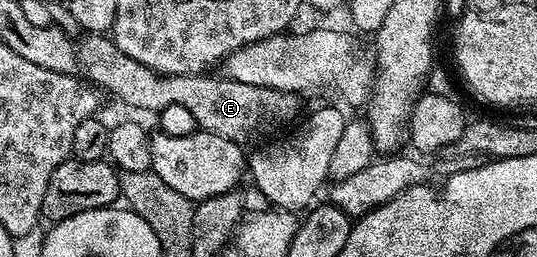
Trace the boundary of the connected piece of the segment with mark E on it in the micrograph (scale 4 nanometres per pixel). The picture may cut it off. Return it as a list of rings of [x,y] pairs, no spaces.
[[[86,34],[81,38],[83,40],[76,44],[81,73],[99,89],[107,88],[112,95],[119,96],[130,108],[143,108],[156,114],[164,110],[164,106],[185,106],[192,118],[196,118],[201,131],[220,134],[220,138],[235,140],[240,145],[245,145],[246,140],[261,141],[273,137],[278,134],[273,132],[280,131],[298,112],[299,97],[293,92],[210,76],[214,74],[162,76],[128,58],[128,54],[119,50],[109,35]]]

